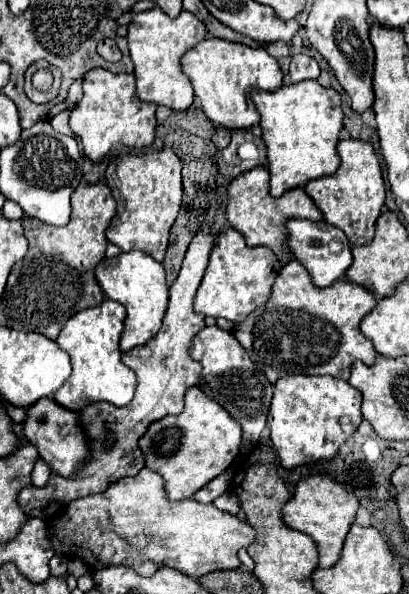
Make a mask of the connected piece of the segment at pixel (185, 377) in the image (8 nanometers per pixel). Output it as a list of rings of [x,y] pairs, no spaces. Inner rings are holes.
[[[203,224],[203,228],[199,228],[199,232],[193,236],[183,266],[179,270],[179,276],[169,290],[169,306],[161,330],[149,344],[123,356],[123,362],[137,374],[135,398],[123,408],[117,408],[107,402],[93,402],[79,412],[83,428],[95,448],[93,458],[85,464],[85,468],[75,478],[63,478],[59,474],[51,474],[47,486],[43,488],[29,486],[23,492],[19,492],[19,504],[23,506],[27,516],[47,520],[57,512],[61,512],[63,508],[67,508],[69,502],[89,494],[103,492],[109,488],[111,482],[123,476],[135,476],[145,466],[143,450],[137,446],[139,438],[145,434],[149,424],[161,420],[163,416],[179,414],[183,410],[185,390],[195,386],[199,380],[201,364],[197,360],[191,360],[191,340],[205,328],[205,316],[193,310],[193,300],[203,280],[205,268],[209,264],[209,254],[215,248],[215,242],[217,242],[217,234],[213,234],[211,224]],[[105,428],[115,434],[115,446],[111,450],[103,450]]]

